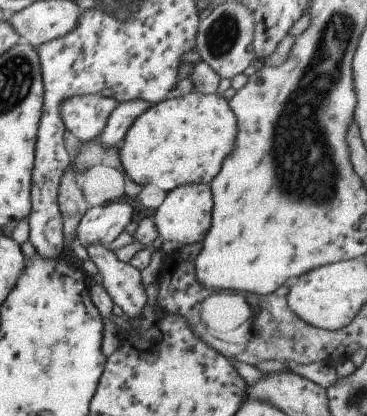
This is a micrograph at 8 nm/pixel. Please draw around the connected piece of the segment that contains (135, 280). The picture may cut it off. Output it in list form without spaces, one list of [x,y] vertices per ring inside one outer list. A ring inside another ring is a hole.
[[[98,243],[87,245],[84,250],[97,268],[97,276],[113,305],[117,305],[128,319],[135,321],[143,318],[146,297],[140,272],[128,263],[120,262],[113,253]]]

